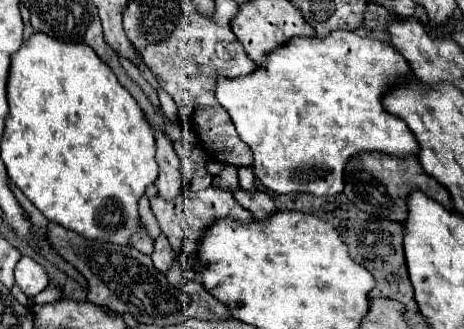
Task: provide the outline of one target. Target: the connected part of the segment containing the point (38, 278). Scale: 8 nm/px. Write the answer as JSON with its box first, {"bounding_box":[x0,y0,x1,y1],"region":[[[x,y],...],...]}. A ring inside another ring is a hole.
{"bounding_box":[16,256,48,298],"region":[[[22,256],[16,264],[16,284],[24,290],[28,298],[34,298],[38,292],[42,292],[48,286],[46,270],[34,262],[28,256]]]}

